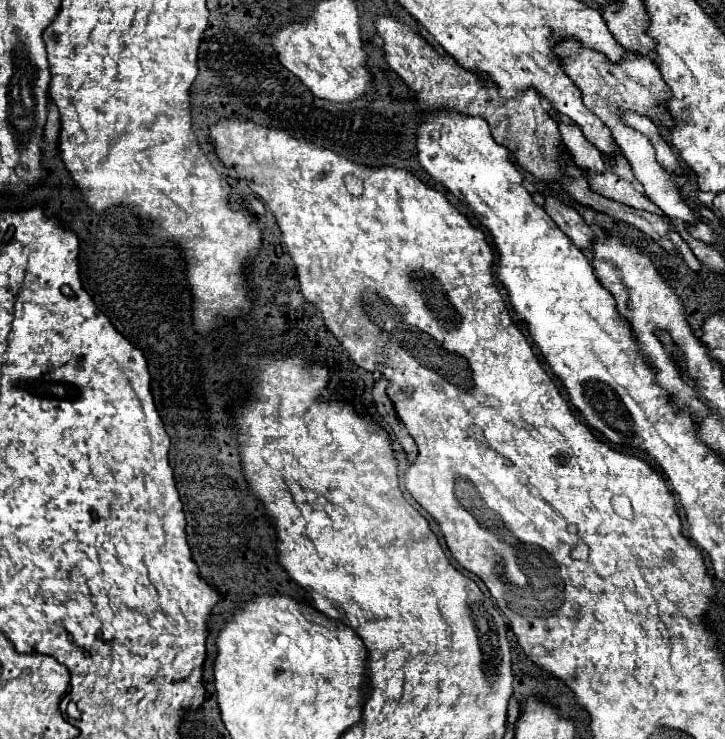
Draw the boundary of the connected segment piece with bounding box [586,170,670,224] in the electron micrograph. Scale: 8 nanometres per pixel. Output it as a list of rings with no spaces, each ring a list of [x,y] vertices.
[[[606,170],[604,174],[594,174],[594,172],[586,172],[586,174],[588,174],[588,180],[590,180],[590,188],[594,192],[598,192],[606,198],[618,200],[622,204],[628,204],[632,208],[660,214],[664,218],[664,222],[670,224],[668,216],[652,200],[648,200],[648,196],[644,192],[640,192],[632,182],[628,182],[624,178],[618,178],[612,170]]]

